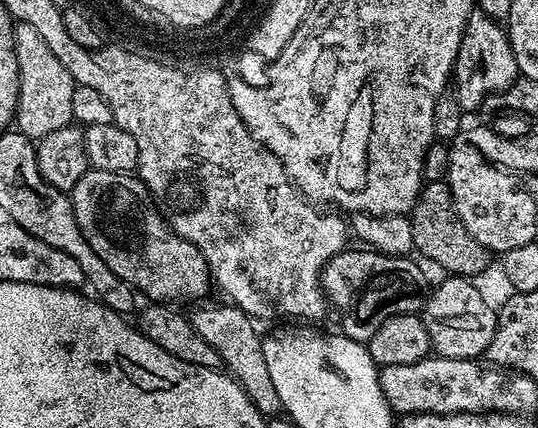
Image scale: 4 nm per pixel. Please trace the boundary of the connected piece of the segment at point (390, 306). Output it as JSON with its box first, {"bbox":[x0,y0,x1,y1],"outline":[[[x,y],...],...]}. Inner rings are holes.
{"bbox":[321,248,427,343],"outline":[[[346,248],[325,265],[321,273],[321,287],[325,290],[330,307],[341,313],[340,333],[356,342],[368,343],[369,337],[391,316],[424,311],[427,289],[425,290],[425,274],[421,271],[420,261],[412,262],[414,259],[409,256],[379,254],[372,248],[357,249],[361,250]]]}

